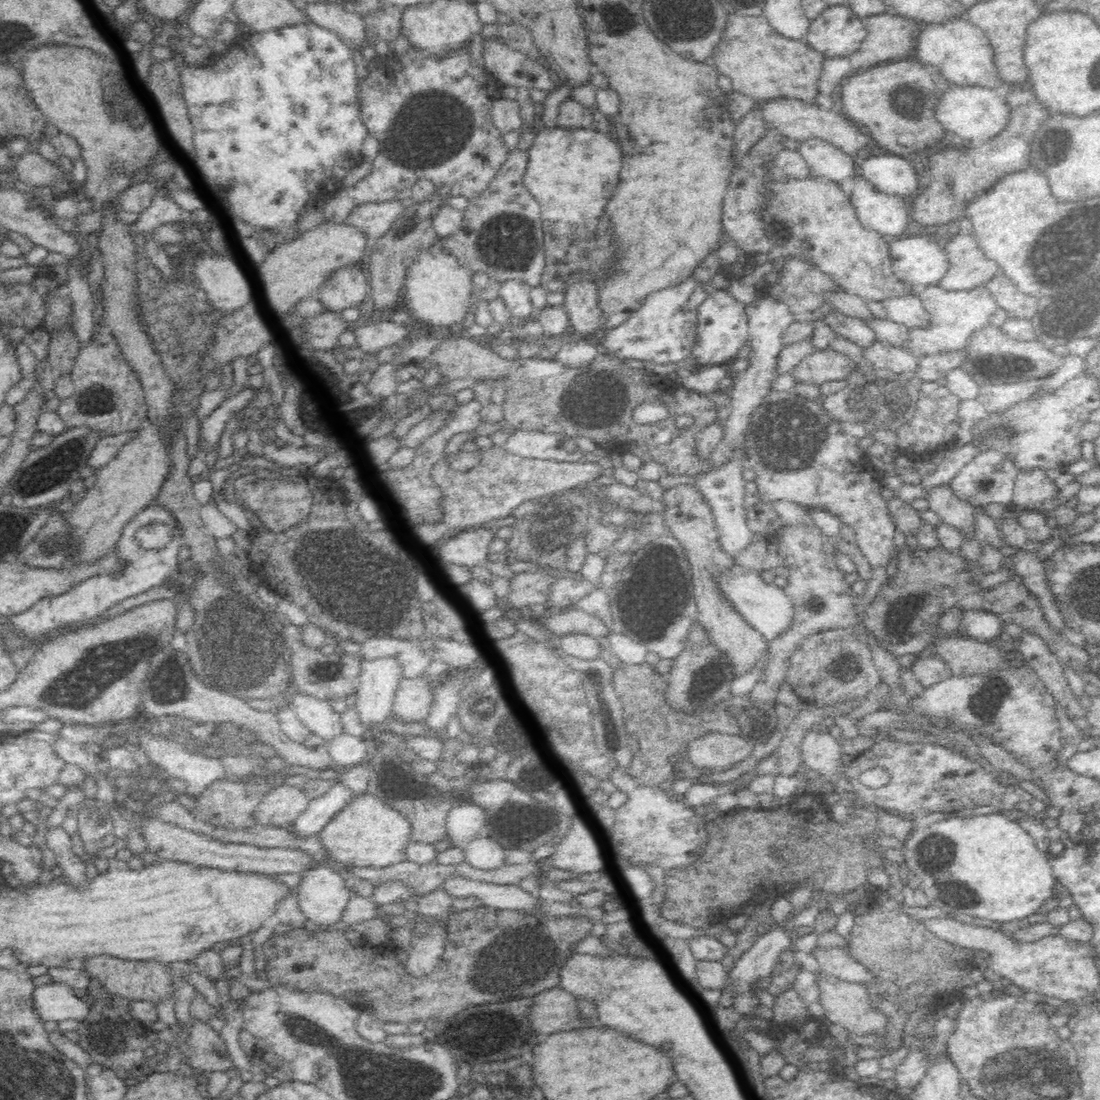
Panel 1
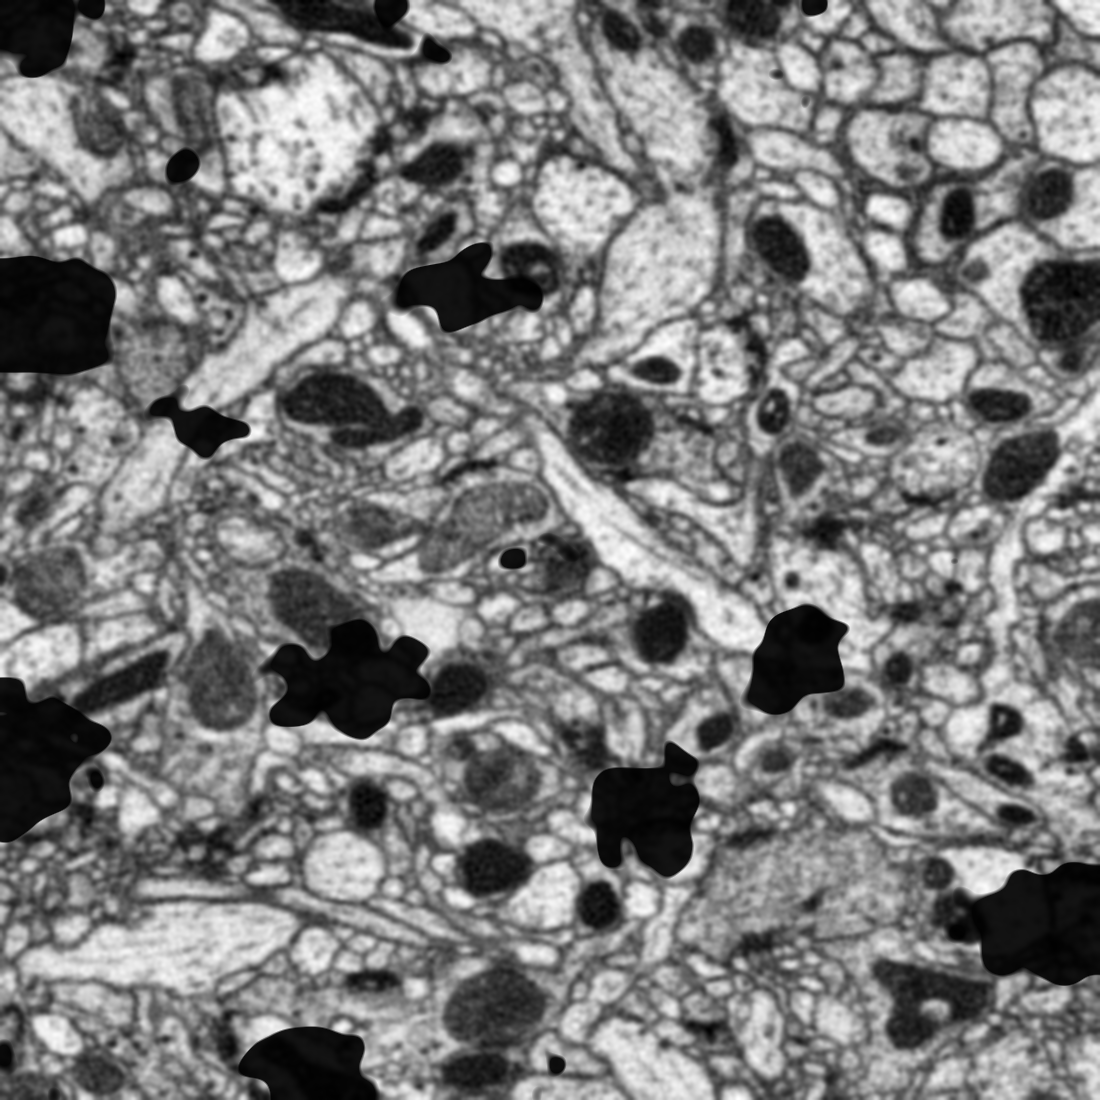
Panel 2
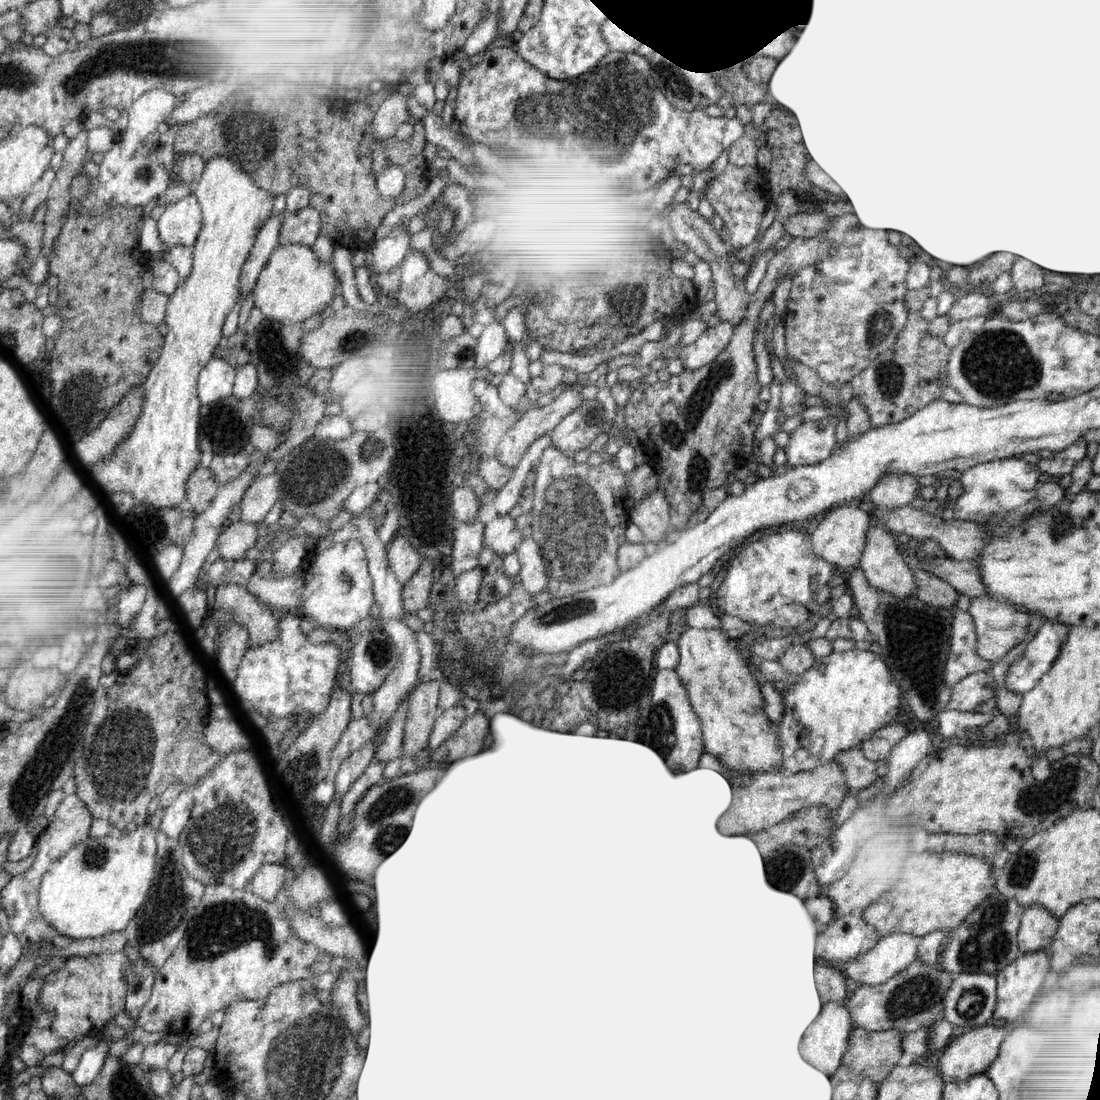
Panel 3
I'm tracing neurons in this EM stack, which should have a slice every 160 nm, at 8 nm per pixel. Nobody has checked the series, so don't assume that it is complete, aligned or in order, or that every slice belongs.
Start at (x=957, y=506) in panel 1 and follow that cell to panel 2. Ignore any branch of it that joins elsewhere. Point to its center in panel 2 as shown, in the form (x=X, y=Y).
(x=971, y=576)

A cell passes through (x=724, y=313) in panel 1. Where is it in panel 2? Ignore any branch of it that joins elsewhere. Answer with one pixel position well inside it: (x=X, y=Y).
(x=729, y=359)

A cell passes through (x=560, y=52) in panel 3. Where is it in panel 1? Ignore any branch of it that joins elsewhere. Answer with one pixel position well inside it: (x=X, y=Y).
(x=146, y=569)

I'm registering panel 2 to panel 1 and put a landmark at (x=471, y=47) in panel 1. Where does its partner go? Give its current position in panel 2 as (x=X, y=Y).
(x=484, y=75)

